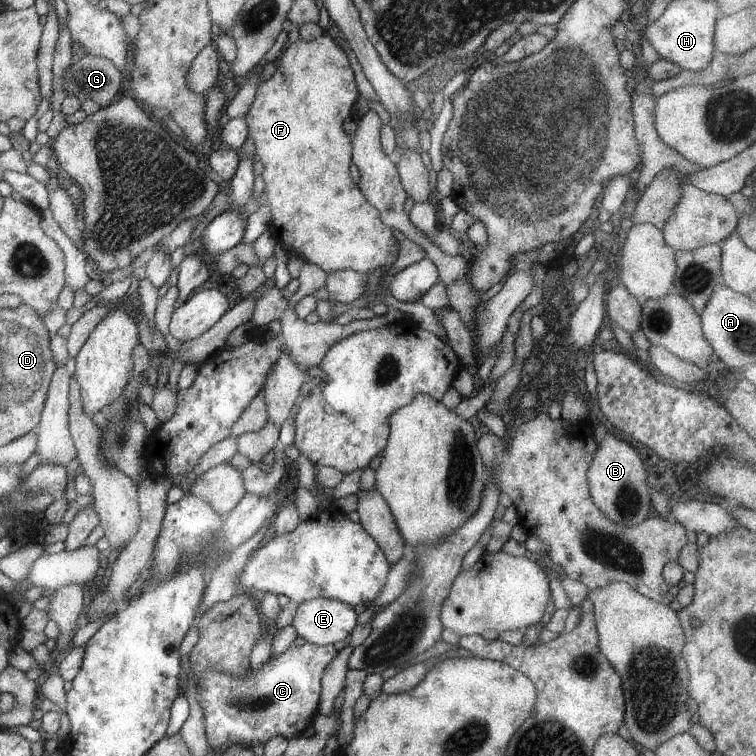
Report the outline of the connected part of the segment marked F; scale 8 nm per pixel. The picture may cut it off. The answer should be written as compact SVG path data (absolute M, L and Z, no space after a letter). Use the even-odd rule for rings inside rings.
M331 32L324 33L310 42L303 41L299 36L295 42L289 42L285 52L281 54L283 55L279 58L279 67L268 80L259 84L259 87L256 88L253 100L243 116L246 127L248 128L247 137L253 138L254 150L255 154L257 154L254 158L261 161L264 165L261 176L270 208L270 221L268 222L267 230L273 233L277 242L282 244L283 249L286 250L289 255L302 258L305 262L317 266L317 268L320 268L327 274L341 269L349 269L350 271L357 271L365 275L375 269L386 269L395 261L399 245L393 238L393 235L391 235L392 229L381 222L377 209L367 202L367 199L361 194L361 191L357 188L357 185L353 183L349 175L349 164L352 163L352 144L350 138L343 131L341 124L343 124L345 117L351 115L351 105L355 98L357 98L358 92L355 87L353 72L347 61L347 56L343 49L338 47Z

